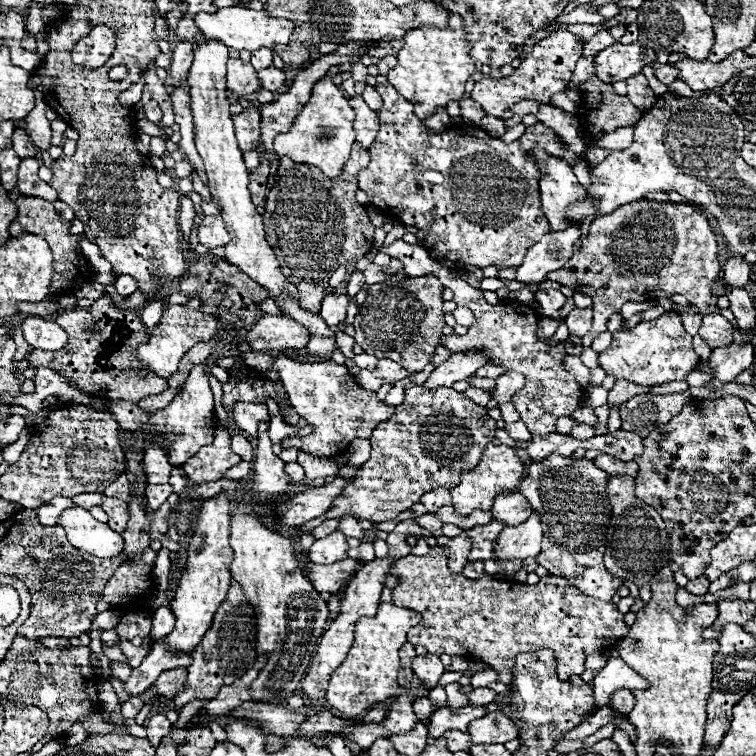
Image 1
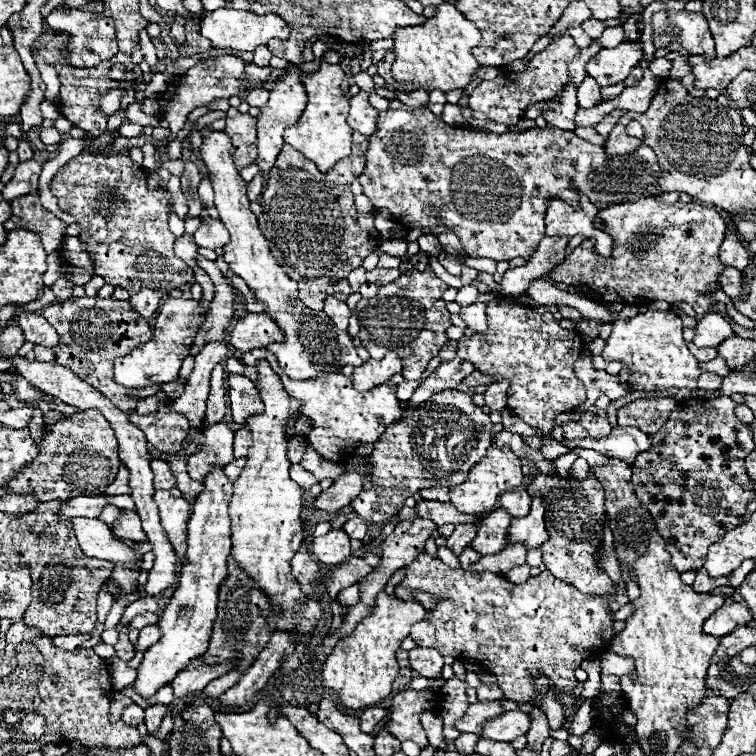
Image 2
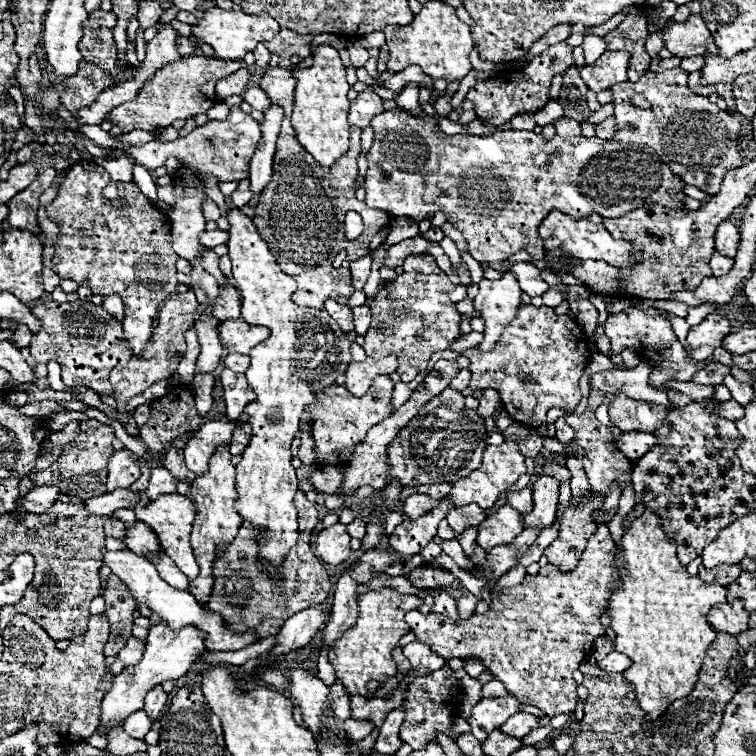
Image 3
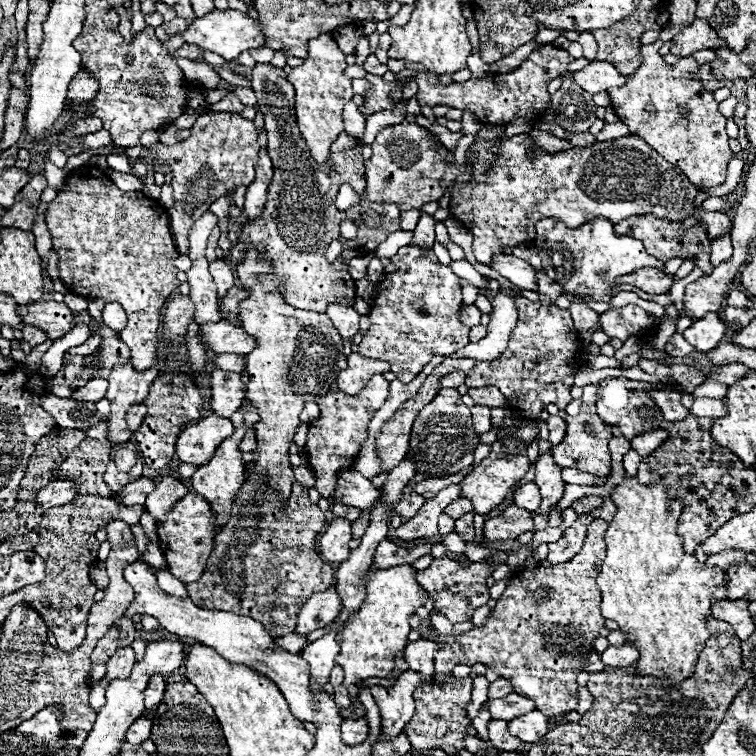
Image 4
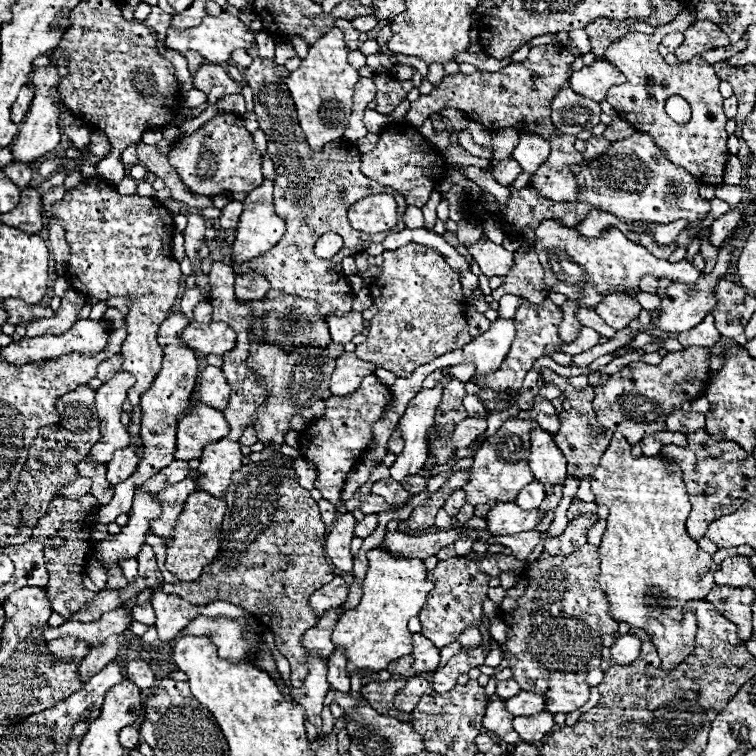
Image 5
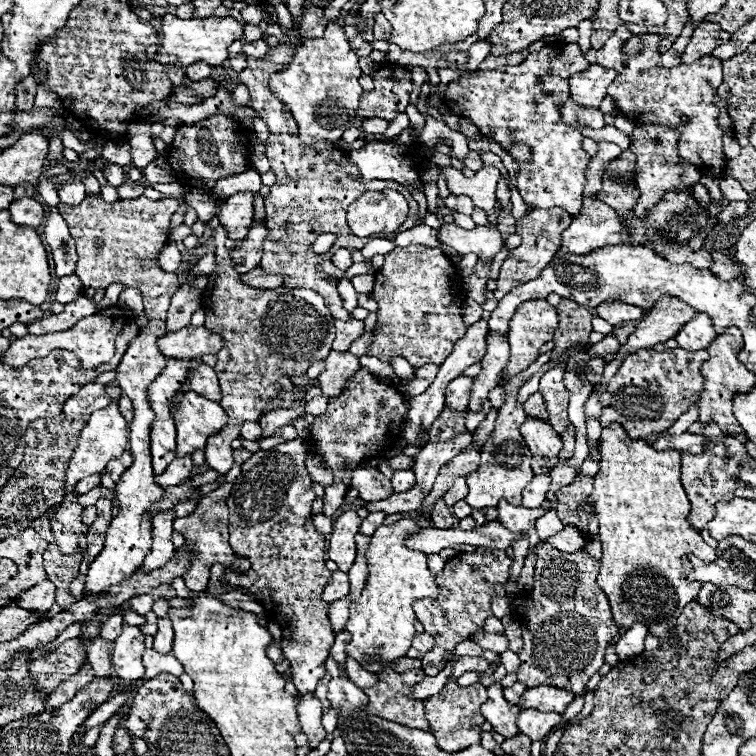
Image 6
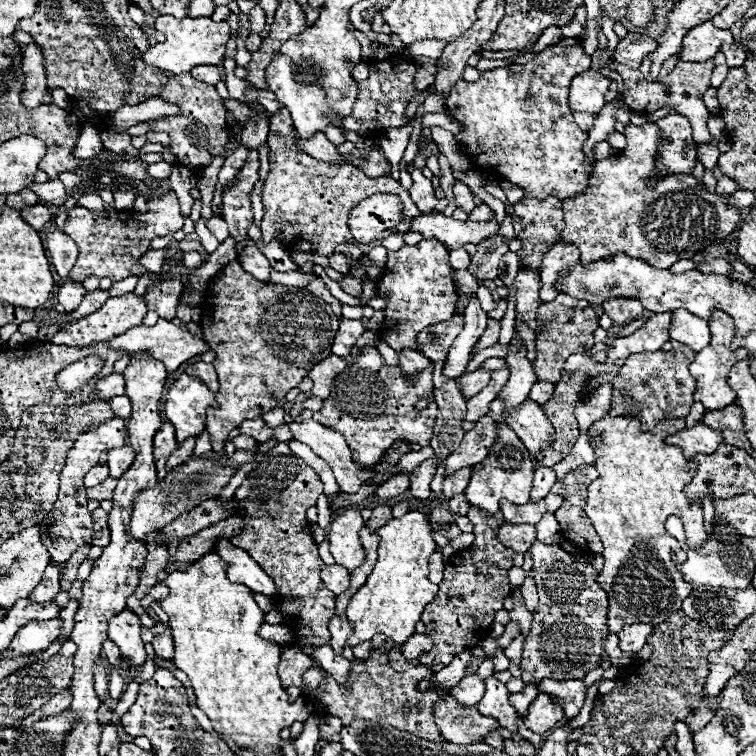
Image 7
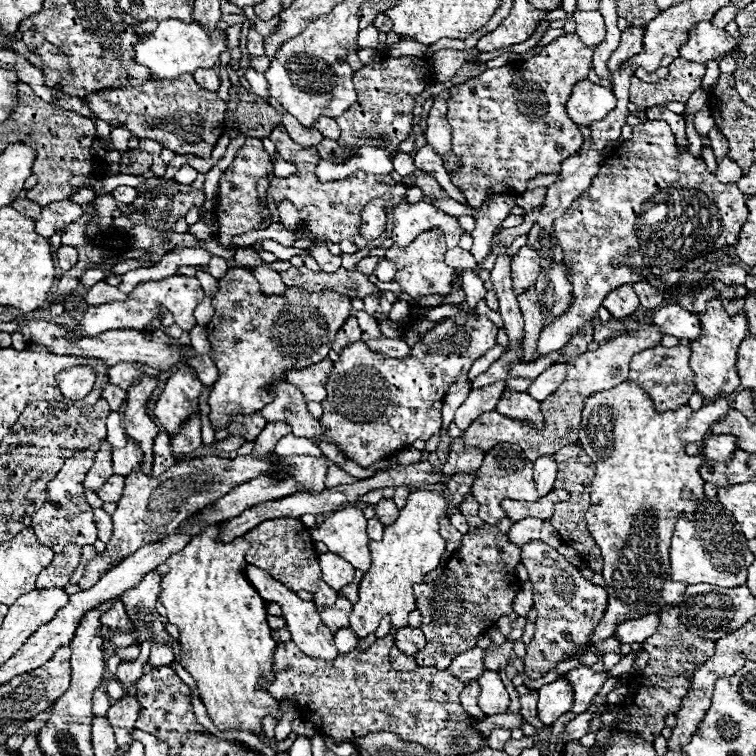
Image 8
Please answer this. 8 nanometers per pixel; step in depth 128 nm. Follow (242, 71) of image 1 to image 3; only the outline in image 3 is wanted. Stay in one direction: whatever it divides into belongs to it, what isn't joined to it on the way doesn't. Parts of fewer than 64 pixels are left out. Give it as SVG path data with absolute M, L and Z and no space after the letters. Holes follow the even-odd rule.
M188 56L178 62L164 64L160 72L156 72L156 76L138 92L136 100L116 106L106 120L110 120L114 126L120 126L124 132L134 128L154 132L158 128L172 126L178 118L206 114L212 106L224 102L216 96L216 82L234 74L236 70L240 70L240 62L228 62L210 56Z

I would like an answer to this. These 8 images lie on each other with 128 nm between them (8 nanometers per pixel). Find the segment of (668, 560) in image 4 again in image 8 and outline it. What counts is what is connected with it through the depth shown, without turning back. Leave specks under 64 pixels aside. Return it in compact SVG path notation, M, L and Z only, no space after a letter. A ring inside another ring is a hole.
M622 382L610 390L596 392L584 400L580 442L584 444L584 450L588 452L592 462L596 464L596 476L590 484L592 506L584 518L588 522L588 530L592 532L604 556L602 576L606 582L604 588L608 592L608 608L596 632L592 634L590 644L594 644L596 640L610 638L616 626L626 620L634 620L644 614L660 612L668 606L680 604L686 592L686 584L676 584L668 576L668 572L672 572L672 568L668 568L670 538L678 516L694 518L698 502L704 496L704 480L698 474L700 466L704 464L704 458L688 456L684 452L684 446L688 442L702 442L708 436L708 428L716 420L720 420L724 412L728 412L728 402L724 398L718 398L716 402L704 404L698 412L694 412L690 406L682 406L678 410L660 414L654 410L650 396L638 384L632 382ZM682 490L690 490L692 498L684 500Z

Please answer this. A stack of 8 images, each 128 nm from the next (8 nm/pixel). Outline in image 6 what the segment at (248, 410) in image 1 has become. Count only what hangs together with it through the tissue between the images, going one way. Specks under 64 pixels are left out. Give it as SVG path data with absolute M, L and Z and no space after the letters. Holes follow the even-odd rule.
M200 364L194 372L192 372L192 378L190 378L190 386L196 394L208 398L208 400L216 400L220 402L222 398L222 392L220 392L220 384L218 384L218 376L214 372L212 366L208 364Z

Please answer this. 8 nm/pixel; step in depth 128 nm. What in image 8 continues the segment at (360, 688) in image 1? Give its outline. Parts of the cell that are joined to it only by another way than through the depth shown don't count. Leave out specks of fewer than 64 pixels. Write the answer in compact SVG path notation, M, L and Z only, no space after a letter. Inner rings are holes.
M418 490L408 496L406 506L394 524L384 528L384 538L380 542L370 542L372 566L364 574L358 590L358 602L352 604L350 628L356 638L366 638L378 630L384 616L390 616L390 628L398 630L408 626L408 614L416 610L414 604L414 584L422 584L422 576L432 572L440 556L446 550L446 540L438 534L438 520L446 514L446 500L442 494L432 490Z

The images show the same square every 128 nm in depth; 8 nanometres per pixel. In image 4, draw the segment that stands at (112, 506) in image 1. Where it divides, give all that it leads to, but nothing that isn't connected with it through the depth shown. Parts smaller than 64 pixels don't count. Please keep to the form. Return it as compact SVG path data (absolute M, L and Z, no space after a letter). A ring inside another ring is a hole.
M148 540L148 548L146 548L146 552L140 556L140 560L142 562L146 562L146 564L150 564L152 568L166 568L166 560L164 560L164 554L160 552L160 548L152 542L152 540Z

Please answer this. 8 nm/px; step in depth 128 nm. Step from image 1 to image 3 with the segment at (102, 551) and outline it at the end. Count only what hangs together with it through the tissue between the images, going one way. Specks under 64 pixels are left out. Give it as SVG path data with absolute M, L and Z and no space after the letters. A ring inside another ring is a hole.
M104 548L102 560L104 560L104 564L106 564L116 576L122 578L122 582L124 582L124 584L128 586L128 590L134 594L138 606L142 606L142 604L148 606L148 608L150 608L152 612L156 612L170 628L176 630L176 628L184 628L184 626L196 626L196 628L204 630L204 632L206 632L204 644L206 644L208 650L234 652L234 650L246 648L246 646L250 646L250 644L256 642L252 630L246 632L246 634L234 634L234 632L230 632L230 630L224 626L220 614L216 614L216 612L212 612L212 610L208 610L208 608L202 608L202 606L192 598L190 592L186 592L186 590L176 590L176 588L168 586L168 584L158 576L156 566L154 566L148 558L136 556L136 554L130 552L128 548L116 550L116 552Z

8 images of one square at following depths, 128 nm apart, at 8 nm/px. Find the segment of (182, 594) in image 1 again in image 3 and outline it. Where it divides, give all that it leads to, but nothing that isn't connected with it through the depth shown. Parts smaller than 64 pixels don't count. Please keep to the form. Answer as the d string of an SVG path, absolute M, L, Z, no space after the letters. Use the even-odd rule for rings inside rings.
M220 446L214 452L214 456L210 458L208 472L198 476L196 482L190 486L192 500L196 504L196 520L192 526L190 544L194 550L196 562L200 566L200 574L196 576L196 580L188 582L188 592L192 592L192 596L200 602L200 606L206 606L208 596L212 592L212 564L218 556L218 550L236 538L236 532L242 524L242 518L234 510L234 502L236 502L234 478L236 478L236 474L234 474L234 466L230 464L230 458L232 458L232 454L230 454L228 446ZM158 622L148 632L150 632L148 634L148 644L146 644L142 660L138 664L134 664L134 666L126 666L114 678L112 688L106 692L106 696L102 700L102 720L100 720L100 724L106 726L106 732L112 730L114 726L120 726L124 722L124 718L130 716L132 712L142 710L144 696L152 688L164 684L166 680L178 680L178 678L186 676L190 672L192 664L206 650L204 632L200 632L198 628L192 628L192 626L180 628L180 630L172 630L164 622Z

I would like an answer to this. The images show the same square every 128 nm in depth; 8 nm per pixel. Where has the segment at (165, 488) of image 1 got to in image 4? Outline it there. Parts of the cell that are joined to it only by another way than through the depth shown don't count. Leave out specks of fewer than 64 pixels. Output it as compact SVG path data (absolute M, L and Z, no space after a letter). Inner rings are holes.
M190 492L188 496L178 500L176 506L170 508L166 520L156 524L156 530L158 530L158 542L160 542L160 548L164 552L170 572L182 582L196 582L204 574L206 560L214 544L214 536L212 536L214 534L214 512L210 504L202 496Z

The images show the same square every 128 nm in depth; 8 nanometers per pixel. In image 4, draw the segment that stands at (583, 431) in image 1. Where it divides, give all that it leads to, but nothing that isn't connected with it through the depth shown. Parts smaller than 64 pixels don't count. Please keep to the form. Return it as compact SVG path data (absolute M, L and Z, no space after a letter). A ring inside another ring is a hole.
M548 416L548 430L550 430L548 440L552 442L552 446L556 446L556 444L560 444L560 440L564 438L566 422L564 422L560 416Z

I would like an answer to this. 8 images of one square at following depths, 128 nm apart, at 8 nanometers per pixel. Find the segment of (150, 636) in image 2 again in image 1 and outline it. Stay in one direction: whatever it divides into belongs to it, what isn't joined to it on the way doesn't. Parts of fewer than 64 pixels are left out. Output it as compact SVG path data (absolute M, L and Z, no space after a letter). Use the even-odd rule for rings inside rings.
M164 604L152 616L152 632L150 632L150 636L154 640L160 640L160 638L164 638L164 636L168 636L172 632L174 624L176 624L176 618L172 616L172 606Z

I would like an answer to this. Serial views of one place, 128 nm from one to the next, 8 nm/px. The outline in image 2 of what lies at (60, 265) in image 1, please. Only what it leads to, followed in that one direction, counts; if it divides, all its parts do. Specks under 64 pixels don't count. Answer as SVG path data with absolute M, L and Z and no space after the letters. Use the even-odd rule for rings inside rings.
M39 194L20 196L10 204L12 216L8 218L8 222L4 222L6 230L30 230L38 234L44 242L47 255L62 250L68 224L42 206Z

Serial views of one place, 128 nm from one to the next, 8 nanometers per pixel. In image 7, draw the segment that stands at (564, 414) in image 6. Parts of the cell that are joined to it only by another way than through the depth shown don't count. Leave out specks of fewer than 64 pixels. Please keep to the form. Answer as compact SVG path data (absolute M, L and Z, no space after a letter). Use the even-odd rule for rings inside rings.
M558 294L554 302L542 304L538 310L538 318L540 318L540 324L546 324L546 328L536 334L535 344L538 348L538 356L532 362L534 372L536 372L538 380L558 384L568 356L576 354L576 352L586 352L594 346L592 334L598 328L598 318L586 300L576 300L568 294Z

